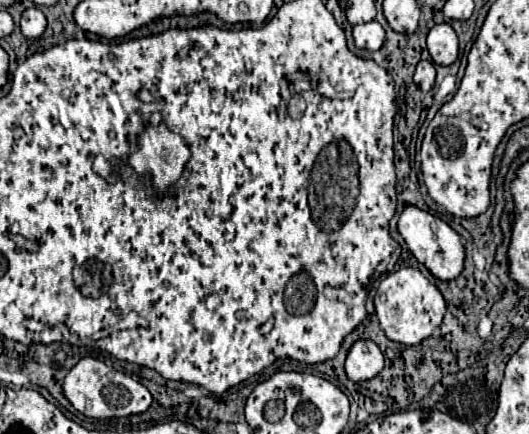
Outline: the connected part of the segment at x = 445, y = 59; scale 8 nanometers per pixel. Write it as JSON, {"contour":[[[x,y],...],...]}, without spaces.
{"contour":[[[446,22],[436,24],[428,32],[428,52],[432,56],[434,64],[450,66],[458,58],[458,36],[454,28]]]}

